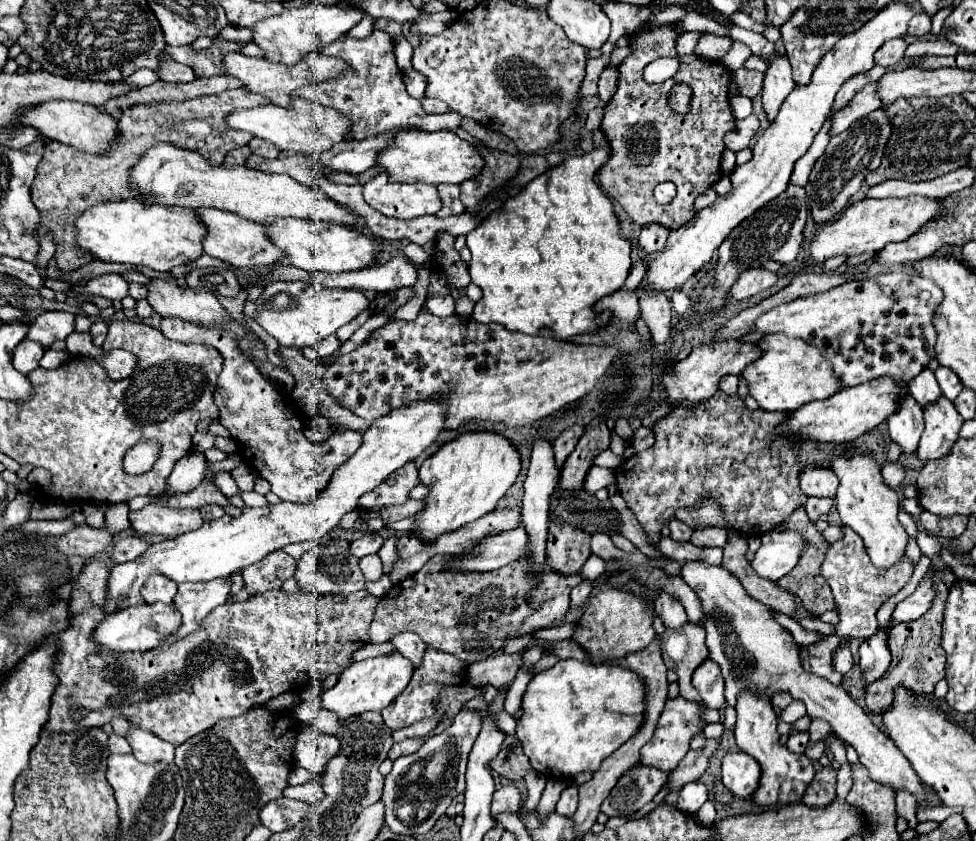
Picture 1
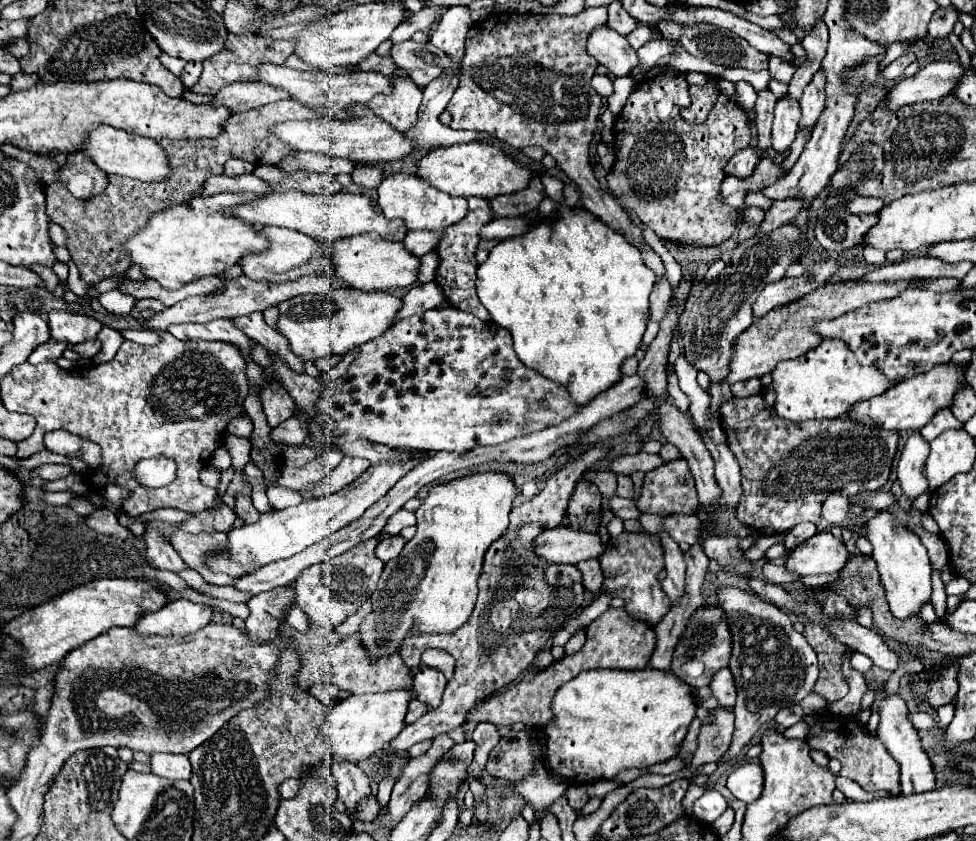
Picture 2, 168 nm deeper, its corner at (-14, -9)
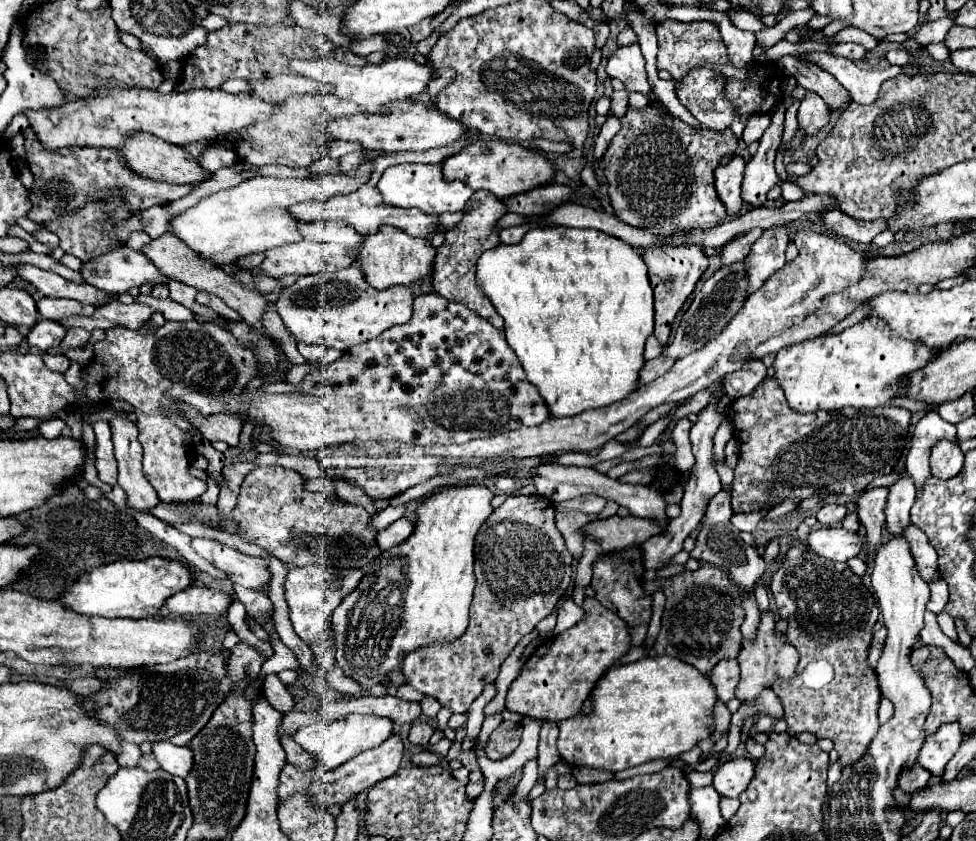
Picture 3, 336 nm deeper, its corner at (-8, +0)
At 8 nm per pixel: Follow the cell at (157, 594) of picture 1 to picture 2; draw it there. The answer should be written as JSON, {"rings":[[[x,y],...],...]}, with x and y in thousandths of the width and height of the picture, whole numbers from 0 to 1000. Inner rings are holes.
{"rings":[[[150,624],[150,667],[162,677],[162,679],[176,679],[176,681],[184,681],[191,677],[191,669],[186,667],[186,662],[178,655],[178,650],[166,639],[164,629],[158,624]]]}

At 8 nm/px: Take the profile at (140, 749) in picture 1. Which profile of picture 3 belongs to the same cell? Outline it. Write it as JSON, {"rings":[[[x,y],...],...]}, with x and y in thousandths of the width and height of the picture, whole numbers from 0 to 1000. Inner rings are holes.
{"rings":[[[168,880],[168,882],[158,882],[156,894],[164,906],[164,913],[168,913],[178,923],[191,925],[191,920],[197,916],[197,892],[193,887],[180,887]]]}

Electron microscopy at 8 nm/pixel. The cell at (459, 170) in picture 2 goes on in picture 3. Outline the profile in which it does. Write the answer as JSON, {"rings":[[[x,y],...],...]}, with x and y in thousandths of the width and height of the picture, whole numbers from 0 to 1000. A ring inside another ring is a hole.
{"rings":[[[492,164],[484,174],[475,176],[469,185],[455,190],[453,205],[457,214],[473,214],[484,226],[500,226],[508,235],[516,238],[525,231],[535,231],[537,226],[547,226],[549,221],[557,221],[557,216],[566,216],[572,205],[572,197],[566,195],[551,178],[543,178],[533,171],[516,169],[510,164]]]}

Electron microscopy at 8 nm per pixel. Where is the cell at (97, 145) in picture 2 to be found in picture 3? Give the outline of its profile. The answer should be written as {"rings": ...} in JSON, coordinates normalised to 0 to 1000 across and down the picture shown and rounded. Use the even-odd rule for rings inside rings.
{"rings":[[[139,159],[137,164],[131,164],[129,174],[123,178],[131,193],[131,197],[150,212],[158,212],[158,214],[168,214],[168,216],[176,216],[176,219],[203,219],[209,216],[213,212],[217,212],[217,207],[213,207],[189,176],[166,169],[164,164],[152,162],[152,159]]]}

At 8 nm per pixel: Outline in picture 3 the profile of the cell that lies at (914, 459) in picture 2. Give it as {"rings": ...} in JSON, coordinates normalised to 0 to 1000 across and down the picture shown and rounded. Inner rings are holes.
{"rings":[[[924,559],[924,568],[912,580],[908,597],[908,630],[912,637],[924,637],[932,625],[932,604],[939,592],[939,580],[934,566]]]}

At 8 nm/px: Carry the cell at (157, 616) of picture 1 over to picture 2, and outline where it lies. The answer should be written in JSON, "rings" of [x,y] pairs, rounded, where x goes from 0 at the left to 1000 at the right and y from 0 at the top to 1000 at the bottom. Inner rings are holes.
{"rings":[[[178,712],[170,717],[164,727],[150,729],[137,748],[143,757],[180,757],[189,760],[189,755],[197,755],[211,746],[217,736],[217,724],[211,719],[201,719],[191,712]]]}

